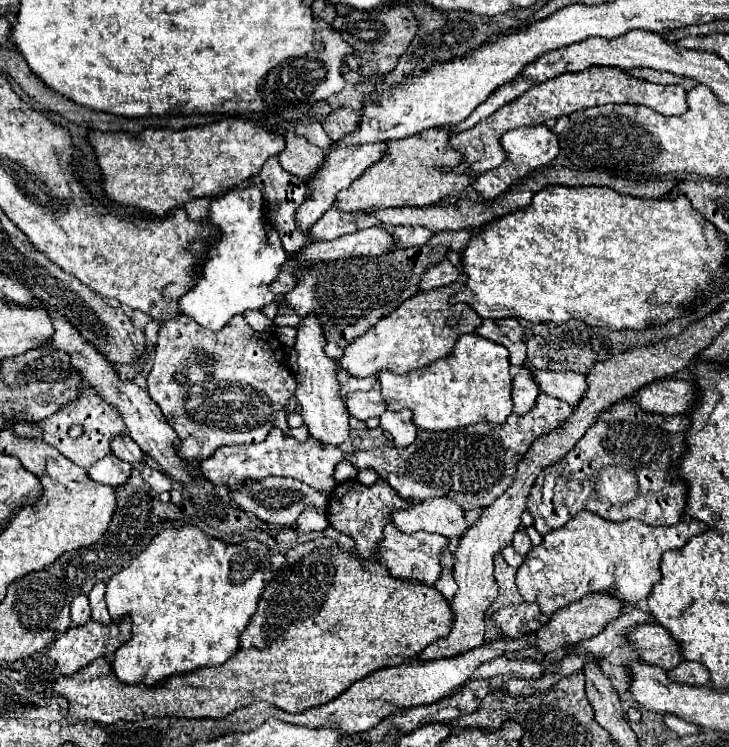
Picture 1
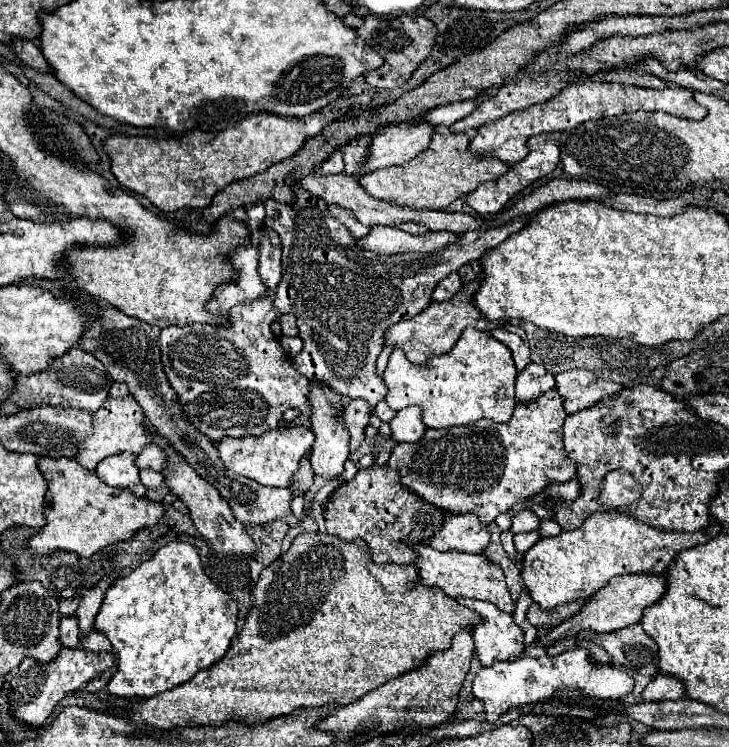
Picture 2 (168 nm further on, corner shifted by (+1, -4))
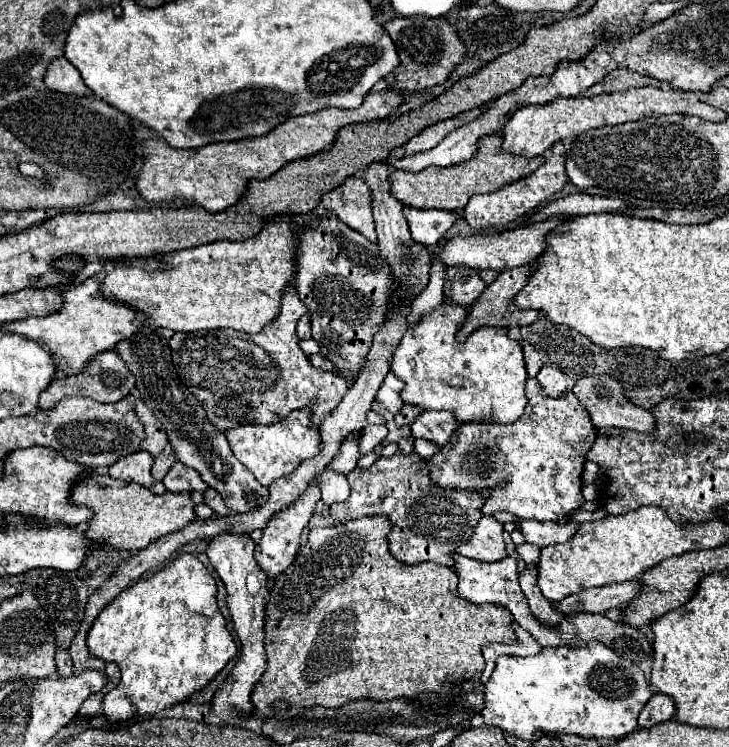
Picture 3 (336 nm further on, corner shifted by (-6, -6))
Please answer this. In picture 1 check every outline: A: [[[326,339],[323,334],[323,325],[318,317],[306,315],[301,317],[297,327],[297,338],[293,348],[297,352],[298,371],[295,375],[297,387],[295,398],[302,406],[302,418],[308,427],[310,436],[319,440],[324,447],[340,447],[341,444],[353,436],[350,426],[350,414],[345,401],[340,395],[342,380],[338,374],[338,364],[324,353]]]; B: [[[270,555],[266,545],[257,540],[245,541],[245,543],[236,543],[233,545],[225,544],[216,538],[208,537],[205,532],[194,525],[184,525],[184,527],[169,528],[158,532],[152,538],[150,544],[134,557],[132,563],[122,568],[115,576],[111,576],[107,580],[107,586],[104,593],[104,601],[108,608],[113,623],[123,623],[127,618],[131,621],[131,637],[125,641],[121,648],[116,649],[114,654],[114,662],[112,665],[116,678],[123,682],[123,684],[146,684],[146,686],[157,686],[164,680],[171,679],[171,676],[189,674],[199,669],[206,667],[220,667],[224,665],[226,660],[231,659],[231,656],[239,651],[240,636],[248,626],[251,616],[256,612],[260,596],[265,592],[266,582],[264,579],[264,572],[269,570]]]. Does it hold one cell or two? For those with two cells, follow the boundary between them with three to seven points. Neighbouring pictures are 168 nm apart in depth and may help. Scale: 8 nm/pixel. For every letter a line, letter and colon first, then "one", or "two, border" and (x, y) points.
A: one
B: one

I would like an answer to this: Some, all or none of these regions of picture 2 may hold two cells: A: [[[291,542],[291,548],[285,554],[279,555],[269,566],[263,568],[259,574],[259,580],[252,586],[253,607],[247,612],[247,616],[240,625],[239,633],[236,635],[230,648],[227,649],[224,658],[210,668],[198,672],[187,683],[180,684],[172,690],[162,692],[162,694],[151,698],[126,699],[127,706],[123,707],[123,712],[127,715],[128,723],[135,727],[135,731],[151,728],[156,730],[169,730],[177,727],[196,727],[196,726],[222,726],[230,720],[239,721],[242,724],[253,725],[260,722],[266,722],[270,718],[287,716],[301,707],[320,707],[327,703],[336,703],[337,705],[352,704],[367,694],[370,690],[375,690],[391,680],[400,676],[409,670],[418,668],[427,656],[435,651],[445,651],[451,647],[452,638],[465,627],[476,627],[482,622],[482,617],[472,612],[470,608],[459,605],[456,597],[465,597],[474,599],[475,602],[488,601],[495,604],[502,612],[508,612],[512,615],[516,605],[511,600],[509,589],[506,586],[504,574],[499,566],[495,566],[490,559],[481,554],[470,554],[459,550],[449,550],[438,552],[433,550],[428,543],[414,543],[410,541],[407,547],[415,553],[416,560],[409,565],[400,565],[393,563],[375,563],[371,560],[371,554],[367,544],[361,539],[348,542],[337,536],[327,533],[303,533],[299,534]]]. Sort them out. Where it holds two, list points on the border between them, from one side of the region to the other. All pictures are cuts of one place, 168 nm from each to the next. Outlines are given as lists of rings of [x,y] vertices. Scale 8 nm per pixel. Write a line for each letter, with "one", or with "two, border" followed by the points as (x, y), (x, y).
A: two, border (413, 562), (415, 579), (420, 584), (438, 587), (455, 599)

